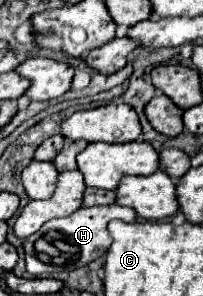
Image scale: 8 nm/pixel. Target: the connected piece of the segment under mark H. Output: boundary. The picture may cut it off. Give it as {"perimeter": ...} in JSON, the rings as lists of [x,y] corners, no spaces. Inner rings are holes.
{"perimeter":[[[118,204],[112,206],[92,206],[92,208],[78,208],[74,214],[66,218],[48,220],[36,234],[24,240],[24,256],[26,256],[26,270],[32,278],[44,278],[58,272],[70,272],[90,264],[92,260],[100,258],[108,250],[108,232],[106,226],[110,220],[134,222],[136,212],[132,208],[124,208]]]}

